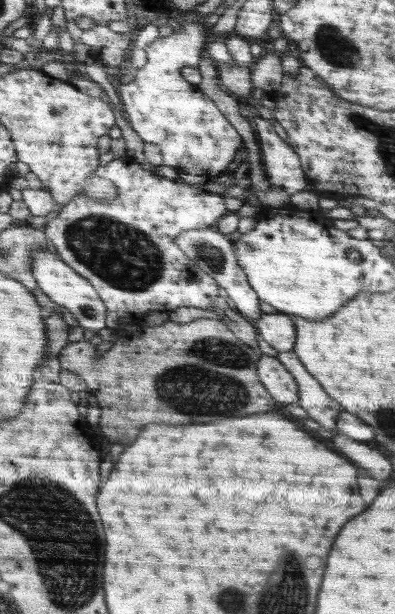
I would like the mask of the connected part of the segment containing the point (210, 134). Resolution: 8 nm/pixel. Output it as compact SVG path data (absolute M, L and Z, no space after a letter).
M197 18L188 20L182 25L179 32L174 33L170 37L158 37L156 41L150 43L146 48L147 63L142 68L137 69L134 75L134 80L125 85L118 85L117 91L119 98L122 100L122 110L126 116L127 121L134 129L134 132L142 138L143 142L155 144L160 150L163 162L162 165L172 167L177 172L188 172L188 174L208 174L210 178L218 176L220 172L224 172L228 168L228 164L234 160L236 152L242 146L240 136L236 134L236 129L228 124L228 120L224 118L223 114L218 112L218 107L208 98L203 92L199 91L199 85L188 82L181 74L181 70L187 66L199 68L198 54L194 54L194 42L190 42L196 34L194 32L186 32L186 28L202 28L208 30L208 26L204 23L207 18Z

